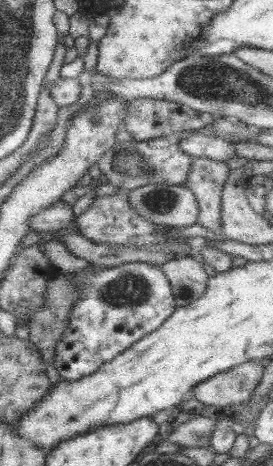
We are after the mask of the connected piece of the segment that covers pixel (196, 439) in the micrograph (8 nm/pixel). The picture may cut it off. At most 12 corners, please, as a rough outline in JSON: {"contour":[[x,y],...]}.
{"contour":[[201,415],[175,429],[168,440],[209,448],[215,422]]}

